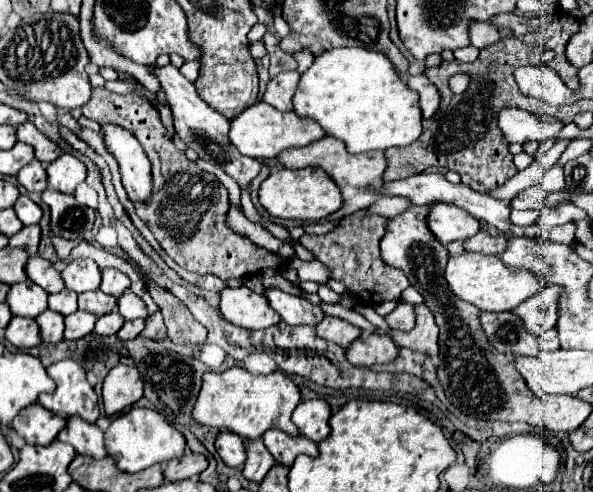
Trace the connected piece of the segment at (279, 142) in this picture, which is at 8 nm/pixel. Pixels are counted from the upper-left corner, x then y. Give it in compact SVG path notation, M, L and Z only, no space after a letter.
M262 100L256 102L254 106L248 106L238 118L230 120L230 144L238 148L238 152L242 152L244 156L250 158L276 158L282 150L288 148L298 148L298 146L306 146L316 142L318 138L322 138L324 134L320 132L318 124L312 124L312 120L300 120L300 116L296 116L294 112L280 112L268 104L264 104Z

